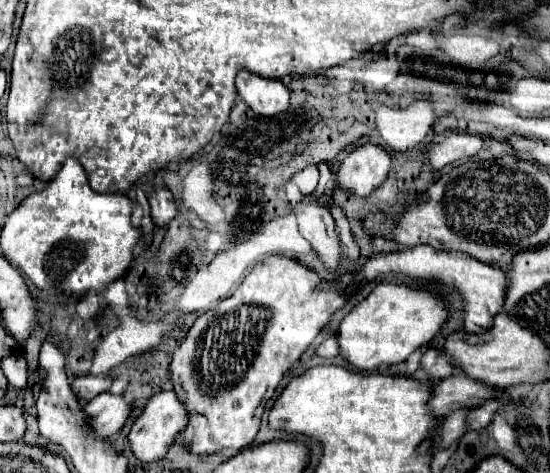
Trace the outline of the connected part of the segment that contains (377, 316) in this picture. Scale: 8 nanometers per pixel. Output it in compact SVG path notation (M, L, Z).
M383 280L375 290L361 300L341 322L337 342L345 362L361 372L373 372L381 366L403 362L413 350L429 344L447 320L445 300L437 294L423 294L423 290L411 290L411 286L399 286L399 282Z

